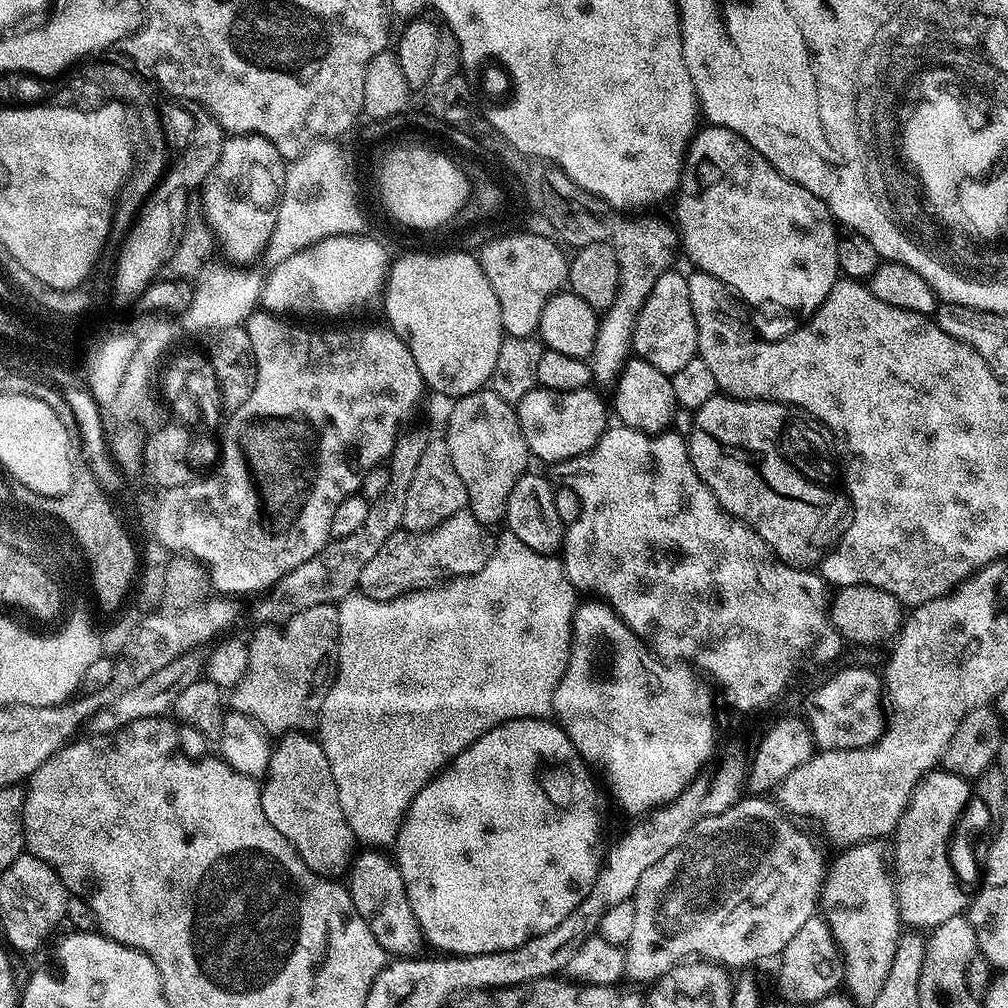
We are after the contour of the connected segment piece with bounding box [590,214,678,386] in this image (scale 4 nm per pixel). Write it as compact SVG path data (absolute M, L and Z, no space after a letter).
M636 214L633 220L624 220L615 225L612 230L612 238L611 245L614 250L614 254L618 258L618 274L620 275L620 281L618 282L618 294L614 298L614 302L608 307L603 309L602 315L599 317L600 325L598 326L598 334L596 335L596 341L594 342L594 350L592 351L592 355L590 357L590 363L592 365L592 378L593 381L597 385L600 384L609 384L609 386L615 385L617 380L620 377L620 372L623 371L625 364L628 363L630 357L633 355L632 350L632 335L634 334L634 326L636 325L636 319L638 318L638 314L642 310L642 306L646 302L646 298L650 298L650 290L654 290L654 282L658 282L658 278L662 278L662 274L664 272L669 271L673 267L672 259L675 258L676 252L678 256L678 232L675 227L671 223L668 224L664 220L659 220L656 216L638 216L642 214Z

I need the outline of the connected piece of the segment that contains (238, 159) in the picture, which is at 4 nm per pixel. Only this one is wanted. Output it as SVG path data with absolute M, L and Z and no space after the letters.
M249 134L229 135L225 139L222 154L218 154L218 164L214 166L214 170L210 170L198 192L204 220L216 239L219 251L224 251L225 261L236 266L248 266L259 252L263 253L267 249L274 230L276 210L280 207L280 194L284 190L285 171L284 157L278 154L278 150L274 150L274 146L266 138Z

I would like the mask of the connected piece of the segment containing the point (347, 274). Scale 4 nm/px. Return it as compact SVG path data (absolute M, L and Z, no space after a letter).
M368 234L354 236L331 236L317 244L311 244L306 250L294 254L290 258L279 261L276 269L263 281L258 297L259 303L273 314L292 314L308 316L317 312L320 316L344 316L372 299L379 297L386 287L390 255L376 240L371 240Z

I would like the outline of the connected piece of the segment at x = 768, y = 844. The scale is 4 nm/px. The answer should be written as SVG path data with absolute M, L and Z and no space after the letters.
M752 794L747 798L741 798L735 804L725 810L722 814L714 814L710 818L702 818L690 834L683 837L646 874L642 874L642 882L638 882L636 895L632 897L631 902L634 906L634 931L630 933L630 942L624 948L624 976L627 979L637 980L640 984L651 985L653 982L665 976L669 970L675 968L677 964L687 961L689 958L703 958L705 961L723 966L725 969L748 970L759 960L768 960L779 957L781 950L794 938L794 933L798 931L806 918L817 915L818 899L820 887L824 884L824 873L826 871L826 860L820 857L820 852L816 849L811 838L807 836L800 828L795 828L791 824L793 821L782 811L779 803L768 801L768 798L761 798L759 795Z

